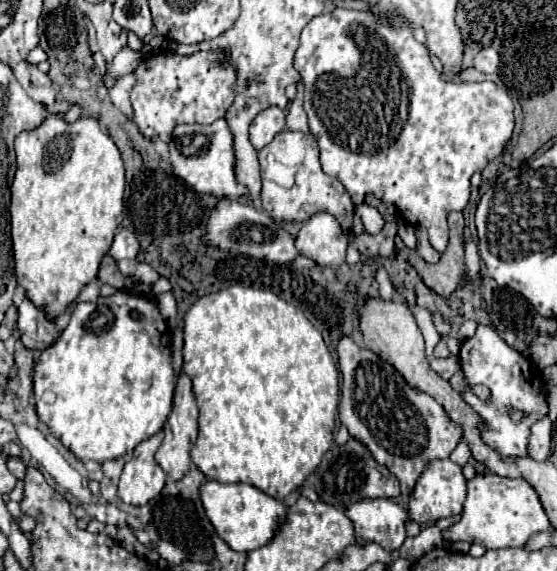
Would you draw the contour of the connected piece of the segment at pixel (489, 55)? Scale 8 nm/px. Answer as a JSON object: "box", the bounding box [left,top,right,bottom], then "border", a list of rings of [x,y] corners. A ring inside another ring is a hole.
{"box":[475,47,500,74],"border":[[[486,47],[475,56],[475,70],[483,72],[483,74],[493,74],[500,65],[500,56],[493,50],[493,47]]]}

